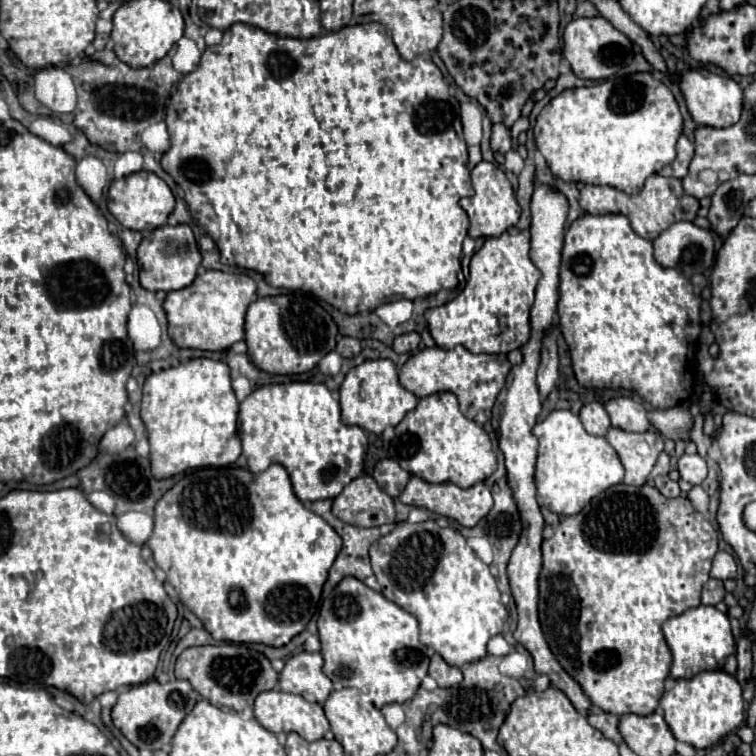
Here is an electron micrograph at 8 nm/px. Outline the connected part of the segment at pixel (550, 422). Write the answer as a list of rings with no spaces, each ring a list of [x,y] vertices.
[[[569,409],[551,411],[547,419],[533,427],[539,439],[539,455],[535,467],[537,501],[557,515],[577,515],[593,497],[623,481],[625,469],[617,451],[605,437],[589,435],[577,413]]]

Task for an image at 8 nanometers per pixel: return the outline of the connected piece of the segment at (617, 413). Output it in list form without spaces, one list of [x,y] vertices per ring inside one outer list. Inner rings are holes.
[[[617,397],[611,399],[605,405],[611,425],[619,427],[623,431],[635,431],[635,433],[645,433],[651,427],[651,421],[647,417],[647,407],[633,401],[631,397]]]

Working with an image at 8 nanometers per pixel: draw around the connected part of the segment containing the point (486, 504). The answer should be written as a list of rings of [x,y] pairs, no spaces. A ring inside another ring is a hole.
[[[411,477],[411,481],[407,483],[405,491],[399,495],[401,503],[405,505],[415,505],[415,507],[425,507],[433,513],[445,515],[449,519],[455,519],[457,523],[461,523],[463,527],[475,527],[493,507],[493,497],[491,491],[487,489],[485,483],[475,483],[469,489],[459,489],[453,483],[441,483],[441,485],[431,485],[419,477]]]

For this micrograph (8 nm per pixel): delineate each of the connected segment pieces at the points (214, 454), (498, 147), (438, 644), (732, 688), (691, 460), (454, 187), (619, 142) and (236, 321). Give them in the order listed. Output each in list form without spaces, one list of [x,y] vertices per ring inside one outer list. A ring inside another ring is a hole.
[[[191,359],[177,367],[151,373],[143,385],[141,419],[147,427],[151,445],[151,473],[155,479],[169,479],[193,467],[223,467],[237,461],[241,455],[241,439],[237,429],[239,401],[231,387],[231,373],[227,363],[213,359]]]
[[[493,125],[493,135],[491,135],[491,149],[495,153],[507,153],[513,147],[511,143],[511,133],[505,125]]]
[[[433,519],[409,525],[397,523],[395,529],[375,541],[369,549],[373,573],[381,585],[381,593],[417,617],[421,629],[421,643],[433,647],[449,665],[463,667],[465,663],[479,661],[487,655],[487,641],[505,631],[507,607],[501,603],[497,581],[475,551],[467,545],[465,537],[455,527],[439,527]]]
[[[723,669],[703,671],[691,679],[677,679],[675,685],[663,693],[659,705],[665,711],[663,717],[671,727],[675,739],[689,743],[695,749],[707,749],[715,745],[727,733],[741,727],[746,717],[741,685]]]
[[[681,455],[679,457],[679,473],[681,479],[691,485],[701,485],[707,477],[707,463],[701,455]]]
[[[235,23],[223,33],[219,45],[203,51],[199,69],[179,81],[177,93],[169,99],[165,123],[171,135],[171,147],[163,153],[161,165],[185,191],[193,219],[203,221],[201,227],[213,237],[223,263],[259,271],[273,287],[313,293],[351,315],[373,311],[397,299],[413,301],[435,295],[439,289],[453,289],[457,285],[463,239],[469,231],[469,217],[461,209],[459,199],[473,197],[459,101],[449,95],[449,87],[433,61],[425,61],[423,57],[415,57],[413,61],[401,59],[389,29],[381,23],[349,25],[313,39],[277,37],[259,27]]]
[[[637,73],[635,79],[631,79],[631,75],[611,77],[591,87],[567,89],[543,107],[533,127],[537,149],[543,153],[555,177],[573,183],[609,185],[625,193],[639,193],[649,175],[659,173],[663,165],[675,159],[675,145],[681,131],[683,117],[679,105],[669,87],[657,81],[653,73]]]
[[[203,271],[197,279],[179,291],[165,297],[163,309],[169,321],[169,337],[177,347],[201,351],[225,351],[245,337],[245,313],[253,303],[257,283],[245,273]]]

